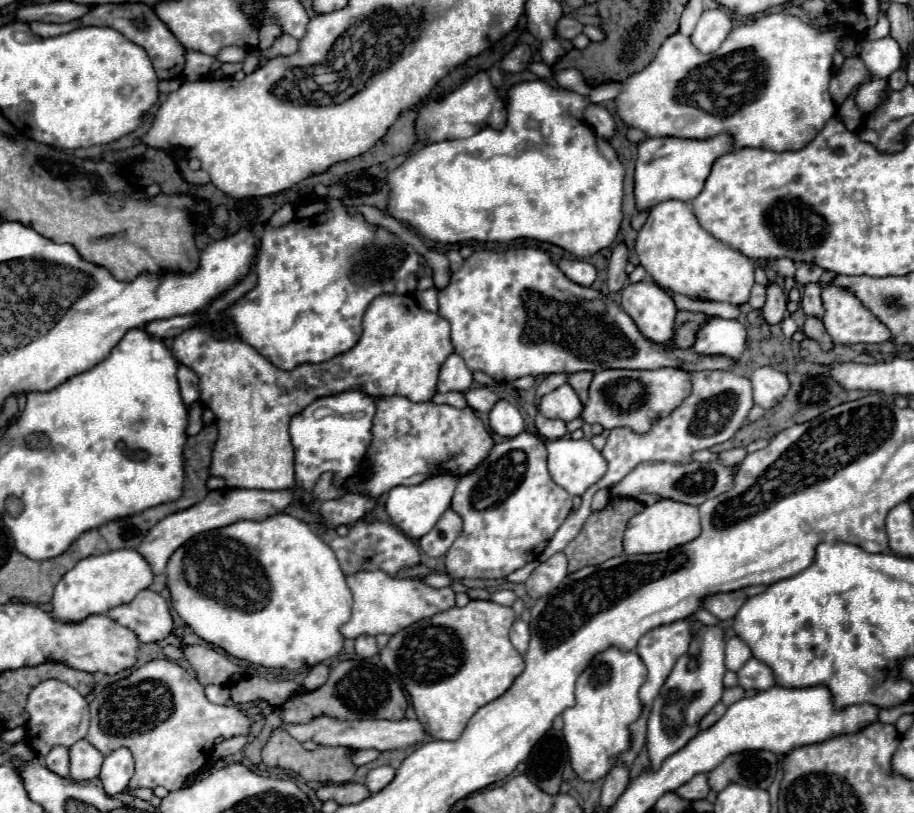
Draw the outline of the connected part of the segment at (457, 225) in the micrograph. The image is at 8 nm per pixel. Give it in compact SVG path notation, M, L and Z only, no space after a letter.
M526 81L526 83L518 83L508 91L508 123L502 131L494 131L490 127L482 129L480 133L468 137L468 139L450 139L450 141L442 141L442 143L432 143L424 149L420 149L418 153L410 155L398 169L394 169L388 175L388 187L390 187L390 205L386 209L388 215L396 217L398 221L406 221L412 227L416 227L426 239L450 245L450 243L460 243L460 241L512 241L518 237L524 239L536 239L536 241L546 241L552 245L562 247L564 251L572 253L574 257L592 257L594 253L598 253L604 247L610 247L618 235L620 223L622 223L622 200L624 196L624 167L620 165L614 149L606 143L600 141L600 147L596 143L596 135L594 131L584 125L582 121L582 109L584 105L588 105L586 97L572 93L572 91L564 91L564 89L554 89L544 81Z

